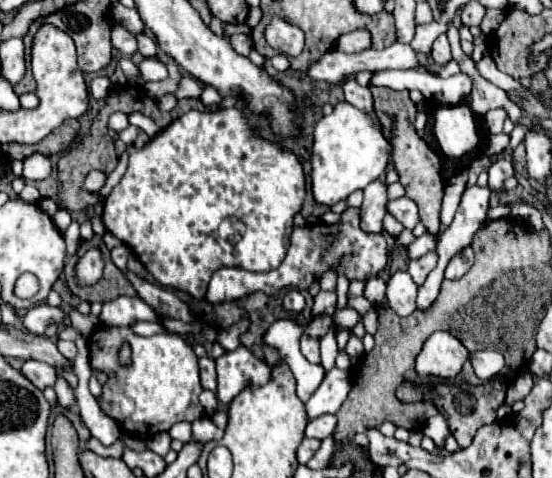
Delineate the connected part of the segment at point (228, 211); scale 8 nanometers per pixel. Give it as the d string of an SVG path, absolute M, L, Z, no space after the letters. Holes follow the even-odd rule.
M237 108L219 112L189 110L161 130L145 148L135 150L129 146L127 172L105 198L101 220L111 234L135 250L135 256L159 284L189 292L193 298L201 300L211 276L221 266L239 266L252 272L267 272L279 267L287 254L293 216L301 210L306 196L305 183L297 156L281 150L277 144L257 138ZM229 216L237 216L247 228L237 246L217 234L217 226Z

